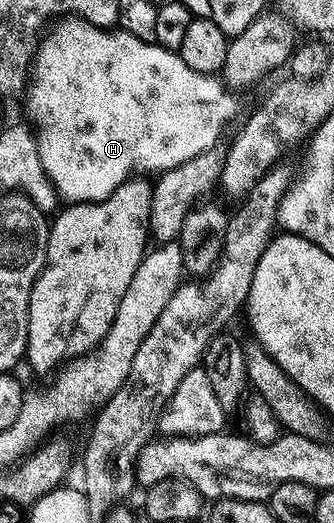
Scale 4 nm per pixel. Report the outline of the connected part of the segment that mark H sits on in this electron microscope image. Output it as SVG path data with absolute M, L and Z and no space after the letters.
M76 18L69 19L67 22L69 23L60 25L49 39L47 37L37 51L30 87L26 92L28 110L33 118L31 121L38 127L42 168L61 199L68 198L64 200L72 204L101 202L133 176L159 176L164 171L178 168L180 164L185 164L191 158L209 153L213 149L211 146L220 138L220 118L228 118L232 114L232 98L224 94L225 87L217 75L194 72L194 68L186 68L186 60L182 60L177 51L157 46L155 42L142 42L127 34L125 30L116 28L110 31L106 28L89 26Z

